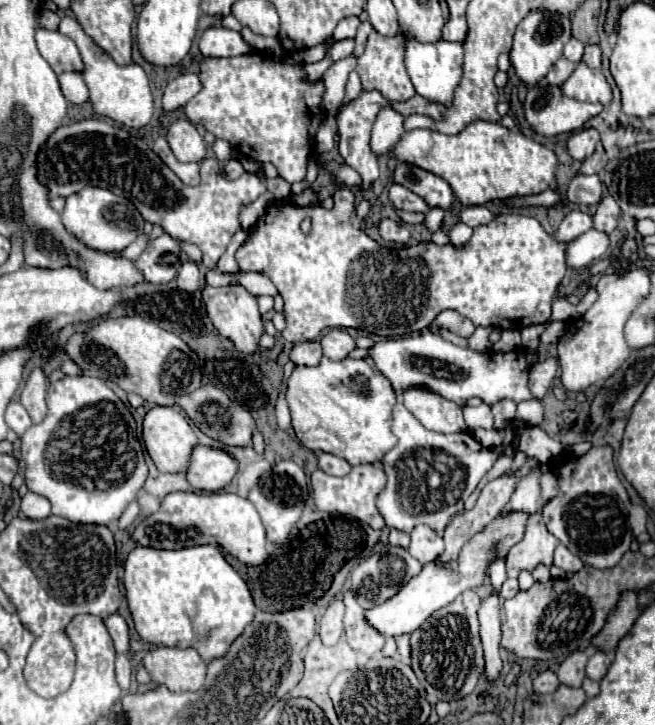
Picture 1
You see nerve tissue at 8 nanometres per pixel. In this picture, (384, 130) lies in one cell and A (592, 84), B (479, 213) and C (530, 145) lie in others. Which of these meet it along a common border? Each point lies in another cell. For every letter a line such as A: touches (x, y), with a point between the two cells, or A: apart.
A: apart
B: apart
C: touches (399, 139)

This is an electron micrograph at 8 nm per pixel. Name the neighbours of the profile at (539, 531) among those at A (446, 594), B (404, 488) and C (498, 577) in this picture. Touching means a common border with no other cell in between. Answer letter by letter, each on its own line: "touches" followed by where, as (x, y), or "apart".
A: touches (521, 539)
B: apart
C: touches (505, 568)

